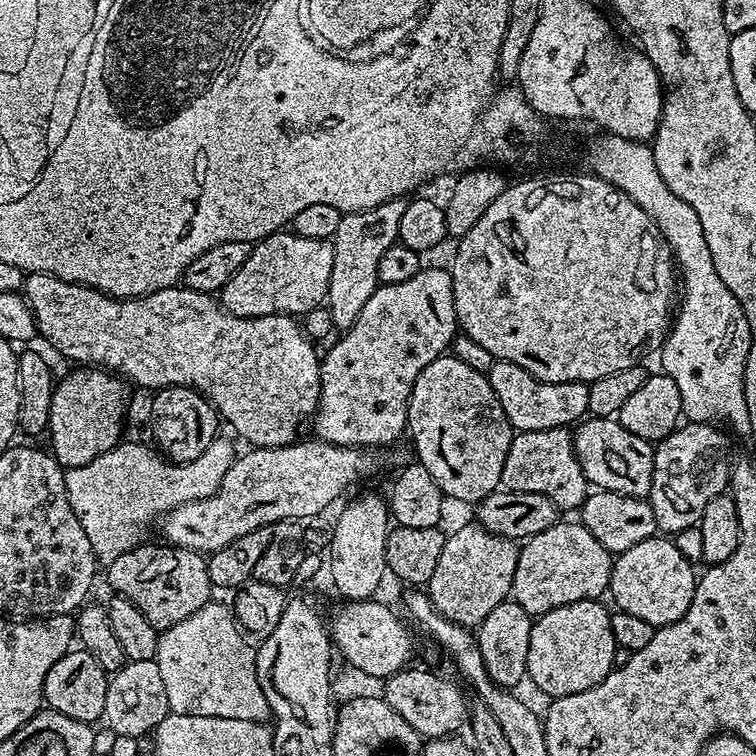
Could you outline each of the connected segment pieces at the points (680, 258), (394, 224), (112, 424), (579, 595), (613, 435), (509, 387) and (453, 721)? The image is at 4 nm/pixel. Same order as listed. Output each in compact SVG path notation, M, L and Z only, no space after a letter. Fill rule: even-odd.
M661 176L660 184L648 184L648 188L644 188L644 184L636 184L636 188L640 188L640 196L635 196L634 202L646 210L660 229L660 235L671 246L682 281L682 299L658 355L664 367L661 368L663 375L674 378L678 394L682 394L683 419L693 424L722 420L730 424L738 435L751 437L750 410L746 406L744 389L746 358L754 342L750 322L738 298L730 294L730 286L726 286L726 282L718 278L718 270L714 270L714 258L710 254L710 246L706 246L706 234L702 234L702 222L694 206L682 202L682 198L666 186ZM644 196L648 196L648 204L644 204ZM652 196L660 196L660 204L652 204ZM668 200L676 200L676 204L668 204Z
M401 198L382 202L373 208L343 213L337 232L332 236L334 267L330 274L330 290L326 307L330 310L333 329L346 330L362 314L362 306L370 299L370 294L381 283L379 263L382 254L397 243L402 226L402 214L406 214L408 200Z
M80 366L75 370L56 381L46 433L46 440L52 443L52 455L65 470L84 466L121 443L120 431L128 408L128 392L121 377L95 366Z
M558 522L542 534L527 537L519 545L518 566L514 568L511 599L535 618L570 602L600 600L609 591L613 553L607 552L583 524Z
M597 416L577 423L572 445L589 485L605 492L647 497L654 478L653 445L638 438L638 434L630 434L619 419Z
M493 360L486 373L490 386L516 432L568 428L589 415L590 394L584 382L542 382L514 362Z
M405 667L383 681L383 700L398 710L398 714L402 714L402 718L406 718L406 722L410 722L410 726L414 726L422 738L439 738L459 733L459 728L463 729L469 719L469 698L464 697L463 690L454 681L436 672L412 667Z

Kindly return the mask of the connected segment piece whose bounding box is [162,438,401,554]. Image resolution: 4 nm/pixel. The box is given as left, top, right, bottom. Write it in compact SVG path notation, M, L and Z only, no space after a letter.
M319 438L311 439L281 448L252 448L245 456L237 455L230 470L226 470L220 489L210 498L178 506L163 517L163 539L175 548L211 554L267 524L283 520L304 522L307 516L326 511L351 484L383 468L395 469L401 463L399 454L392 452L396 450L343 448Z

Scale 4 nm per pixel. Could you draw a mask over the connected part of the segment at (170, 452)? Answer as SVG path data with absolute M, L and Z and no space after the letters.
M175 384L169 388L155 389L153 396L156 397L152 400L152 436L156 439L155 447L169 461L185 464L198 458L212 445L218 435L218 413L203 392Z

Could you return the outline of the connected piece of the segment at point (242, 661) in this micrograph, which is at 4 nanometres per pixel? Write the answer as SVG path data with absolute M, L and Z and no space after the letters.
M209 603L197 615L178 622L174 630L176 648L168 652L164 678L168 711L177 716L267 721L270 696L259 684L257 649L244 641L245 633L233 616L233 609L227 603L216 603Z

